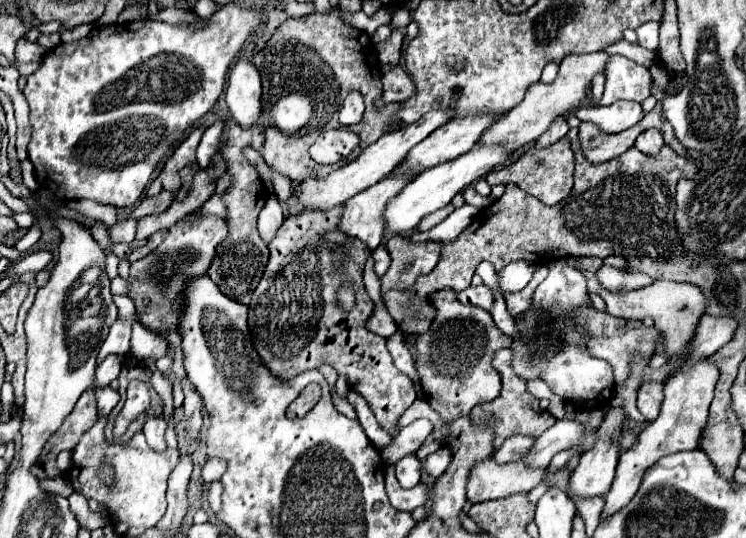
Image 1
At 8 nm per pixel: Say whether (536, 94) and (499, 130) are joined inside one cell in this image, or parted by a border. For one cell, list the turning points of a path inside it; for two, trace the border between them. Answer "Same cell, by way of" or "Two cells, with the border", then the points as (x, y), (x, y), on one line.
Same cell, by way of (522, 117)

